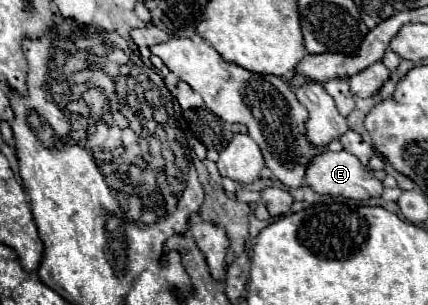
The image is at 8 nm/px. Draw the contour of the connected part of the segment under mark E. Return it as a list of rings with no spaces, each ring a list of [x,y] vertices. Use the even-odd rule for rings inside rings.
[[[329,149],[321,151],[311,161],[311,167],[307,167],[307,183],[317,193],[343,195],[347,199],[359,199],[359,201],[379,197],[383,193],[383,183],[373,175],[373,171],[369,167],[363,167],[361,161],[355,155],[347,153],[347,151],[339,151],[339,153],[333,153]]]

